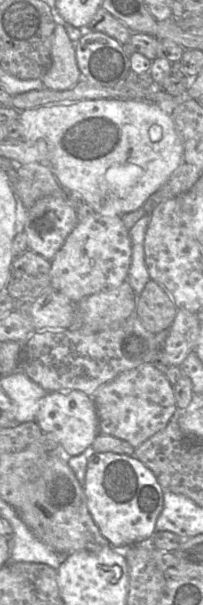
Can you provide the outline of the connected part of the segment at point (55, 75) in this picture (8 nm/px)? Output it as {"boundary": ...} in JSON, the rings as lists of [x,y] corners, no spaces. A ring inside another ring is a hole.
{"boundary":[[[63,23],[57,24],[53,36],[51,65],[41,79],[45,88],[67,90],[81,80],[75,49],[76,44],[70,40]]]}

